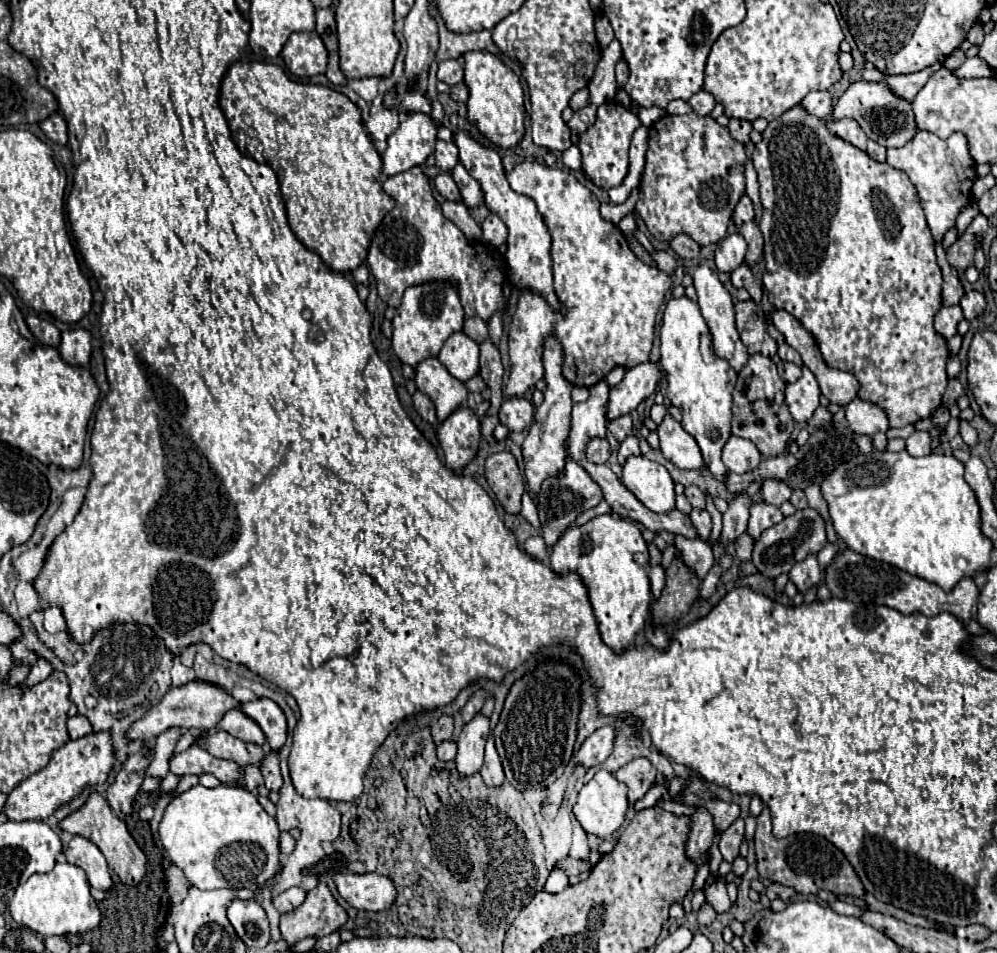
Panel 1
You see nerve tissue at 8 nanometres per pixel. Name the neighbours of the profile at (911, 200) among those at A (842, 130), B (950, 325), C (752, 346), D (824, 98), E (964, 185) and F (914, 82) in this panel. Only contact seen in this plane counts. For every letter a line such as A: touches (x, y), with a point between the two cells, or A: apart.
A: touches (842, 137)
B: touches (934, 327)
C: touches (769, 298)
D: touches (810, 113)
E: touches (918, 197)
F: apart

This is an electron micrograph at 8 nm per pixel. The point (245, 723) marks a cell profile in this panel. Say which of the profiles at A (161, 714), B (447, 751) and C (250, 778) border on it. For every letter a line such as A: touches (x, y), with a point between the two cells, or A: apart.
A: touches (222, 715)
B: apart
C: apart

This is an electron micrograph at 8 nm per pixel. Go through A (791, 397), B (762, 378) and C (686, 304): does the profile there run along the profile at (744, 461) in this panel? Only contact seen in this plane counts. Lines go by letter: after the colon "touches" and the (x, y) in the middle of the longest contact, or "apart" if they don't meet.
A: apart
B: touches (749, 440)
C: touches (721, 453)

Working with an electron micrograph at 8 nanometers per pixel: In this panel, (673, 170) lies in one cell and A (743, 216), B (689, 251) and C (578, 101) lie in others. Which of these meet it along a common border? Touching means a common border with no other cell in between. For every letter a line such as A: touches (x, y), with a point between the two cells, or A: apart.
A: touches (735, 206)
B: touches (688, 236)
C: apart

